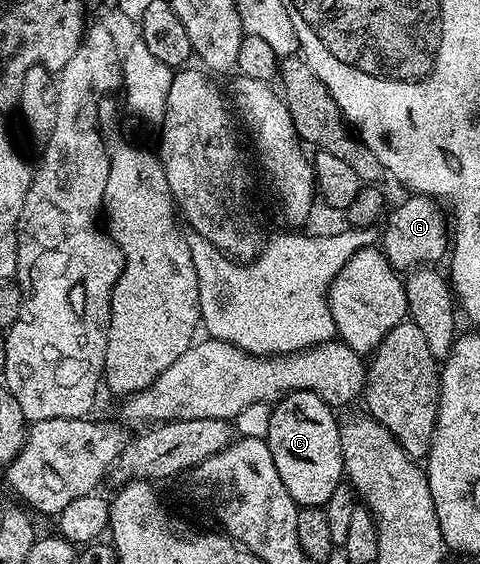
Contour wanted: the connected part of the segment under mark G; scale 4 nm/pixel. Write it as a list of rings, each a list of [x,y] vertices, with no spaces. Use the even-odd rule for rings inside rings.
[[[412,194],[409,199],[387,215],[388,227],[382,230],[382,251],[397,272],[407,272],[421,264],[440,264],[436,262],[443,258],[445,261],[450,250],[450,222],[445,207],[424,194]]]

